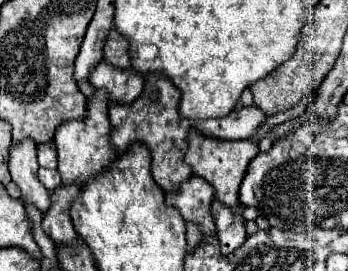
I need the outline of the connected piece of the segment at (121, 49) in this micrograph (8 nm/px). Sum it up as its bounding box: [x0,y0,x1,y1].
[104,28,130,68]

